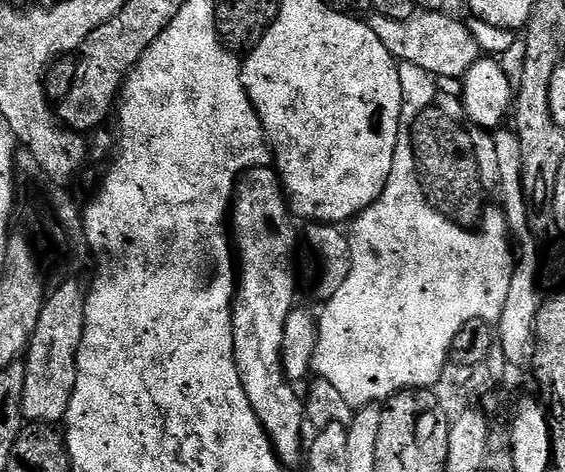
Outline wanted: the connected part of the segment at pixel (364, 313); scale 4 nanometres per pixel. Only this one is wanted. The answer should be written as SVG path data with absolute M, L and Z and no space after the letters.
M392 178L385 186L381 198L350 221L351 269L338 292L335 292L331 299L322 305L323 313L321 311L318 313L319 348L315 352L314 371L316 373L319 371L318 375L322 379L332 383L354 410L386 402L397 393L407 391L408 388L431 388L434 386L441 378L442 371L449 364L451 343L457 330L461 330L461 326L465 326L465 322L474 320L497 322L502 318L517 263L511 231L508 229L503 232L503 225L506 223L507 217L504 215L504 209L499 206L491 206L491 216L486 216L486 225L480 232L477 234L459 232L459 228L451 228L451 224L447 224L447 220L439 220L439 216L435 216L435 212L431 212L431 208L427 208L427 204L423 204L423 196L419 196L419 187L410 178L403 178L403 180Z

